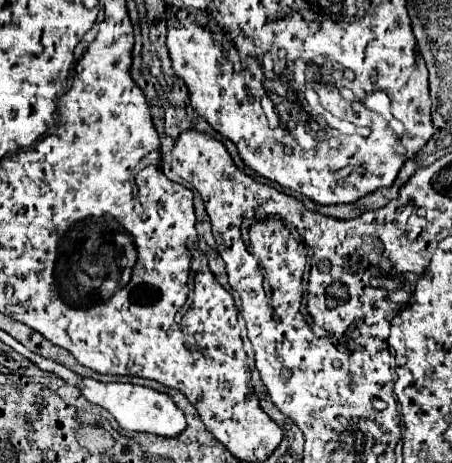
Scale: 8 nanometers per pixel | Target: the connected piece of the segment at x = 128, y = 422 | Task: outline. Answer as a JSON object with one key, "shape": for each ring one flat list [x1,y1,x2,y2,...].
{"shape":[[38,365,42,371,48,373,56,373,58,377,62,377,66,383,78,387,82,391,84,397,88,397,88,401,104,407,122,429,126,431,144,431,144,433,154,433,154,435,162,435,162,437,176,437,180,435,180,431,184,431,186,427,186,419,184,413,180,413,180,409,174,405,172,397,166,393,160,393,156,389,150,387,142,387,142,385,132,385,132,383,102,383,90,377,82,377,76,375,74,371,70,371,64,365]]}

